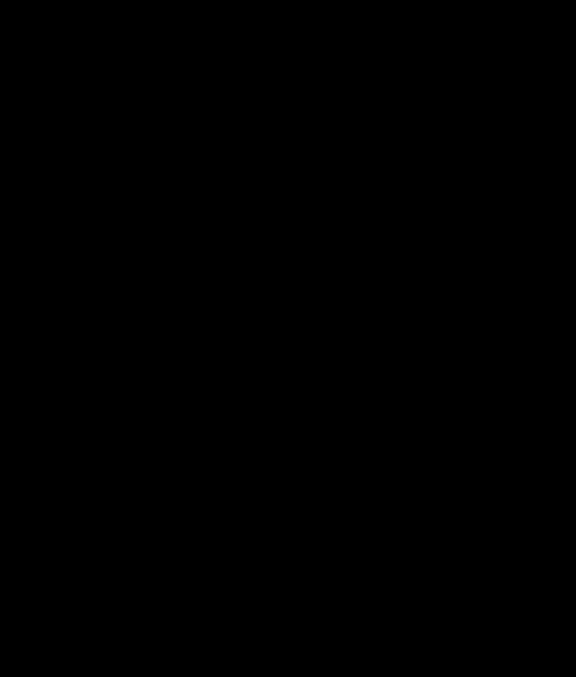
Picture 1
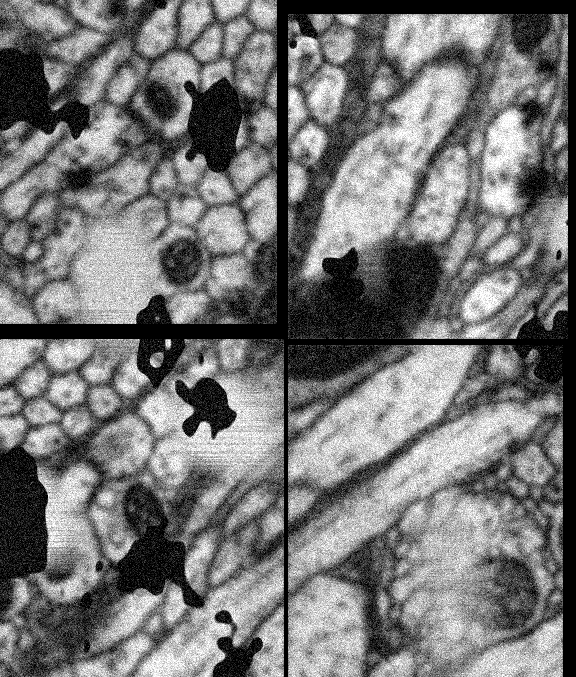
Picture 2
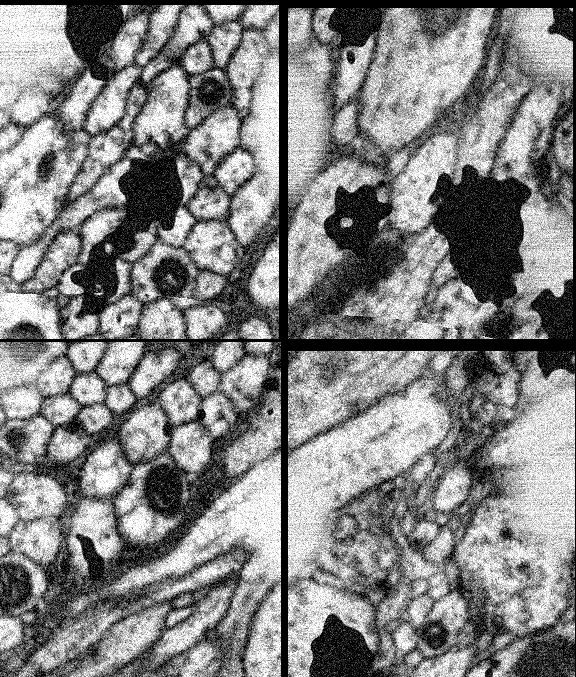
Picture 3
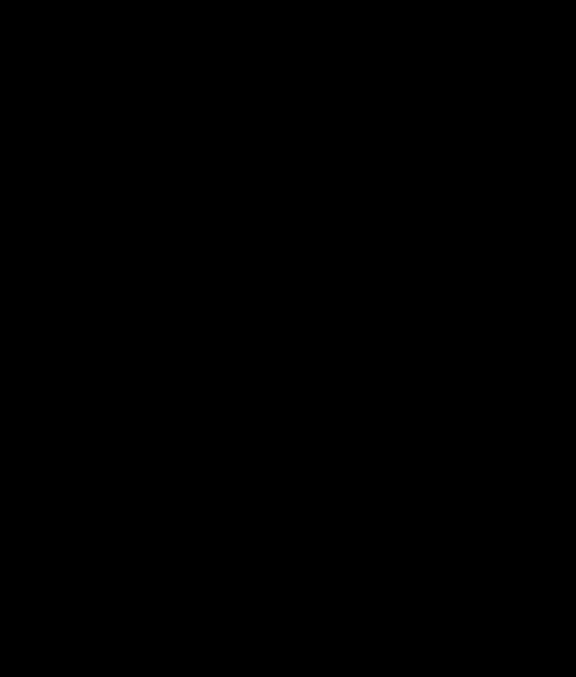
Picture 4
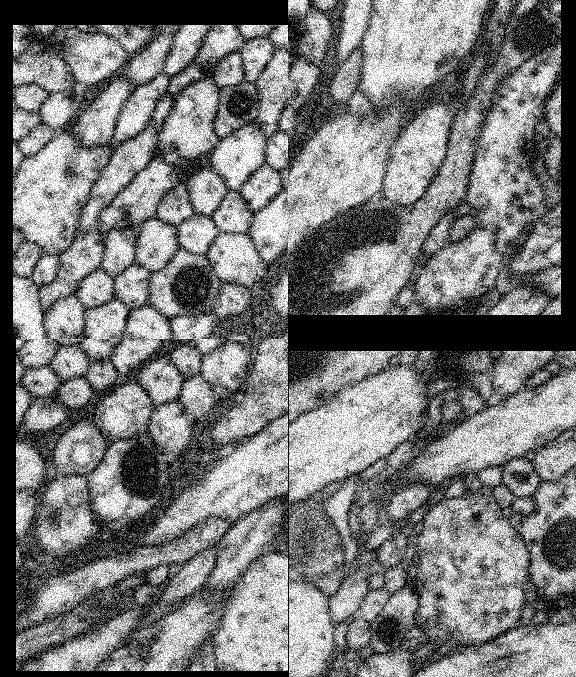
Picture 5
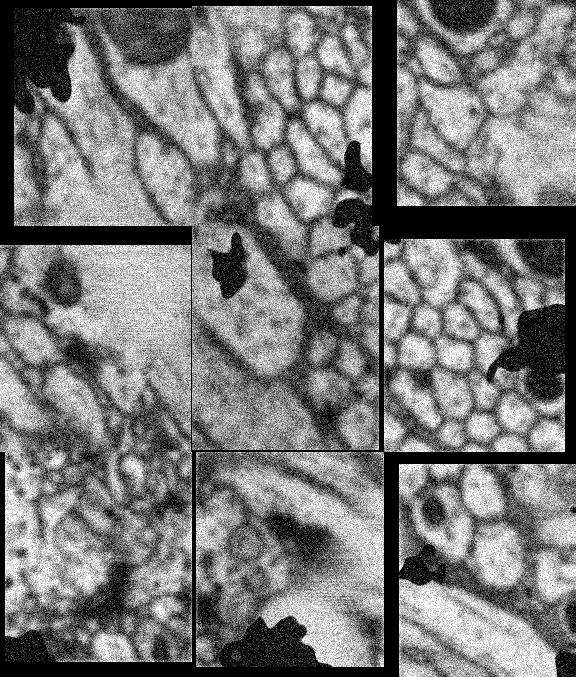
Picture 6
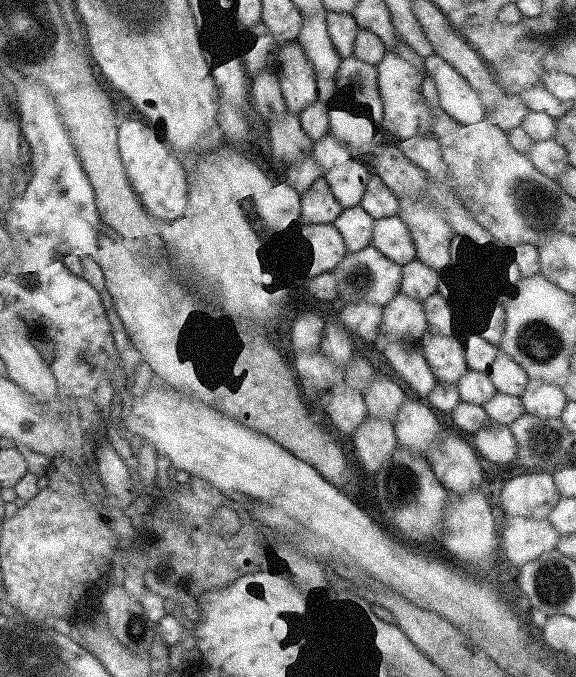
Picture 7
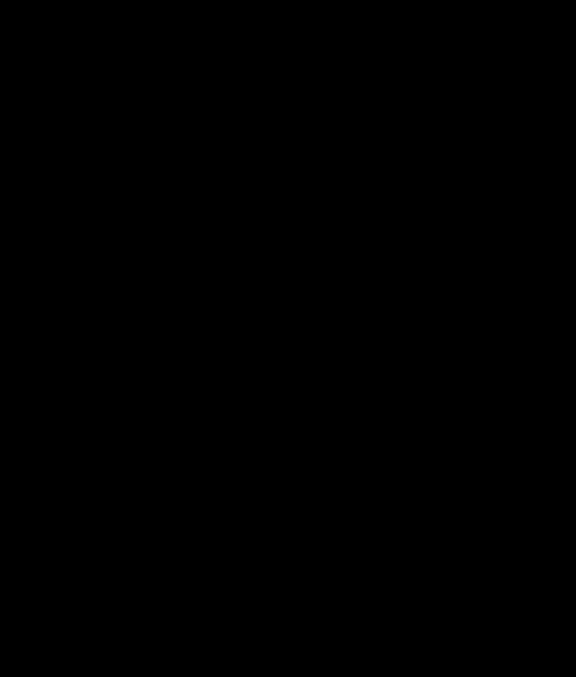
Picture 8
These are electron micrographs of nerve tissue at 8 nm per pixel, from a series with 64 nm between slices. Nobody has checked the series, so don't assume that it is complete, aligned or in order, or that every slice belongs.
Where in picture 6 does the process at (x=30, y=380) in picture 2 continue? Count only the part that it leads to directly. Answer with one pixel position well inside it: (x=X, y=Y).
(x=513, y=416)

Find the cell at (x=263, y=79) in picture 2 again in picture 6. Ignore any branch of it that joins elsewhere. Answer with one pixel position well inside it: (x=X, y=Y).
(x=299, y=27)

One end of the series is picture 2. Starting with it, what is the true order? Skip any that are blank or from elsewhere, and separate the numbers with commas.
2, 5, 3, 7, 6

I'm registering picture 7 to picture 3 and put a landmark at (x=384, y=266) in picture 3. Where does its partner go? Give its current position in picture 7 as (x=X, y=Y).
(x=152, y=266)

